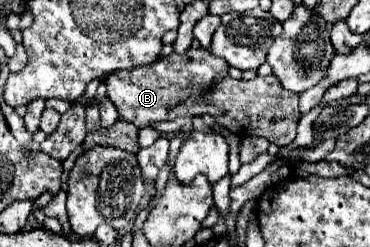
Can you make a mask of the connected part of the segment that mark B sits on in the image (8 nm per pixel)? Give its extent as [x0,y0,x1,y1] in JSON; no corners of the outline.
[106,49,228,127]

